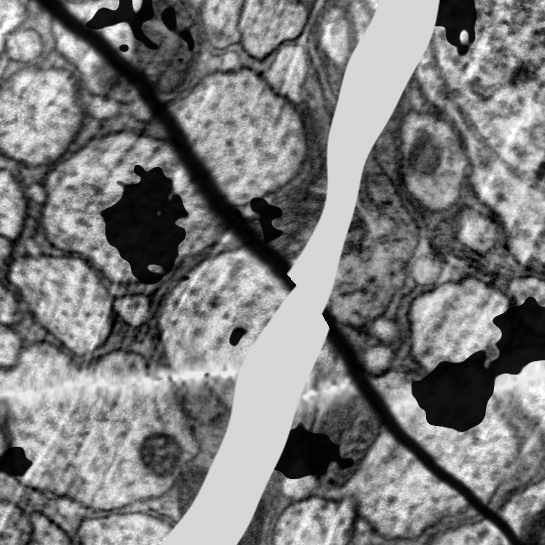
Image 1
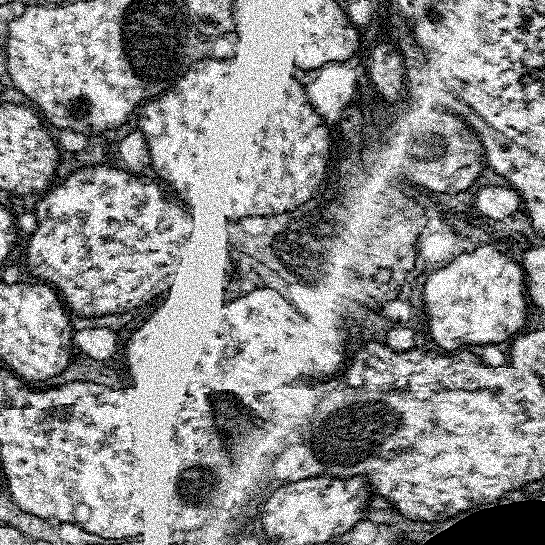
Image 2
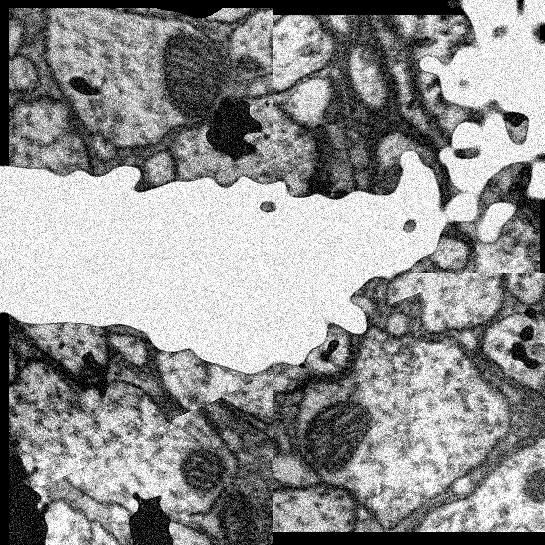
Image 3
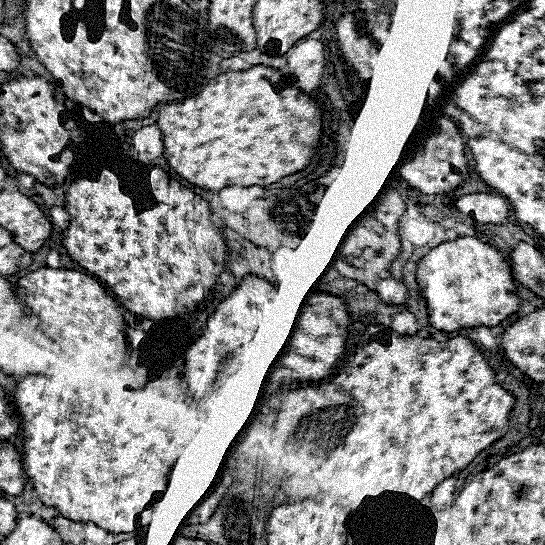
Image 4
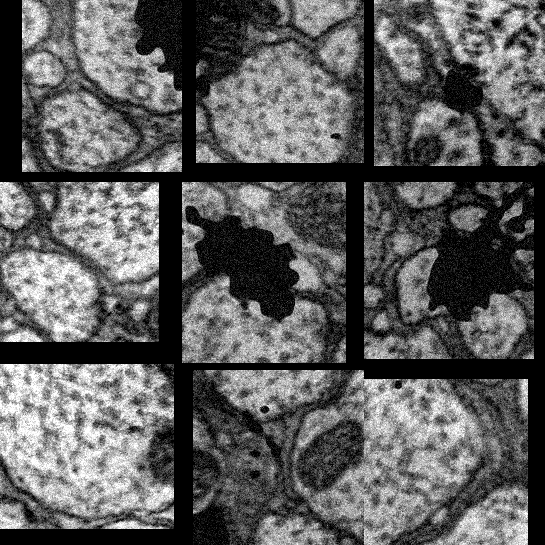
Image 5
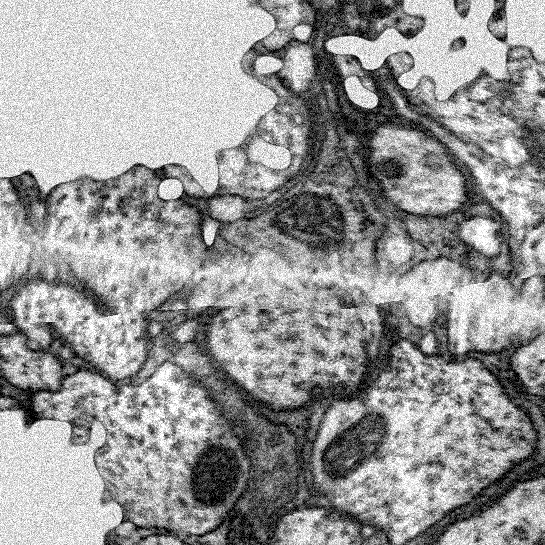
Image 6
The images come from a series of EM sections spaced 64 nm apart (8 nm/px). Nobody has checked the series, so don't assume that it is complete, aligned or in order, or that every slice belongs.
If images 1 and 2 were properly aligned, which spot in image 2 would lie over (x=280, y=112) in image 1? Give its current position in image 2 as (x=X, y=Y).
(x=311, y=130)

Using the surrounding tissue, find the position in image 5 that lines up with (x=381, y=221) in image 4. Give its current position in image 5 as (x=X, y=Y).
(x=374, y=236)

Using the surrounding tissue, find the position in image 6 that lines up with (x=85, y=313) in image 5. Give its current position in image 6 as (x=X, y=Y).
(x=135, y=344)

